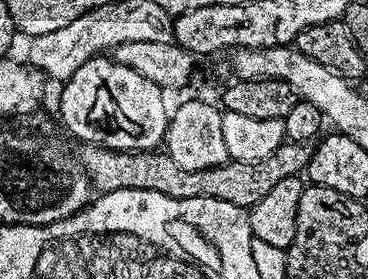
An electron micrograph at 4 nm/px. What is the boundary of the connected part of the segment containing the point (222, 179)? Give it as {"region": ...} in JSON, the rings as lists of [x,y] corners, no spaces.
{"region":[[[288,142],[269,152],[269,156],[256,162],[235,162],[228,160],[225,164],[213,168],[201,168],[197,172],[189,172],[179,167],[166,152],[159,150],[110,150],[104,146],[84,145],[83,151],[78,151],[77,157],[87,169],[87,179],[96,191],[108,194],[118,190],[144,190],[145,192],[161,192],[161,196],[173,196],[177,200],[189,200],[190,198],[212,198],[213,200],[225,200],[225,204],[237,204],[244,208],[250,208],[262,200],[280,180],[298,178],[304,173],[311,159],[312,147],[306,142]]]}

